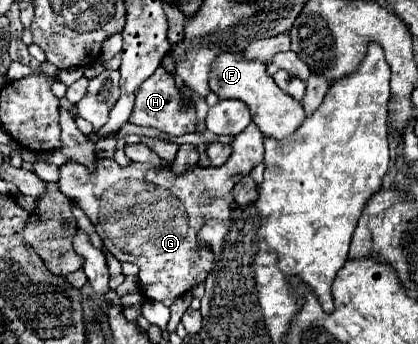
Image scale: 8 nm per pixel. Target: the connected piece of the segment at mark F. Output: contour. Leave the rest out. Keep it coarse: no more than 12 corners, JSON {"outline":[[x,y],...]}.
{"outline":[[225,51],[211,63],[211,91],[251,109],[261,133],[289,137],[305,111],[267,65]]}

